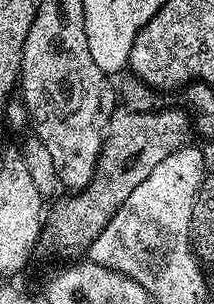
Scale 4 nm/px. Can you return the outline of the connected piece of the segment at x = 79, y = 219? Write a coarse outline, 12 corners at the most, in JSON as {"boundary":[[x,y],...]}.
{"boundary":[[185,109],[112,112],[92,180],[59,197],[60,249],[89,251],[156,164]]}

